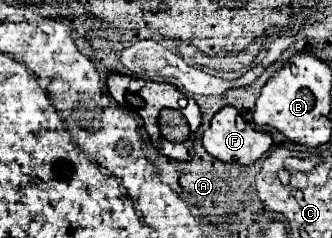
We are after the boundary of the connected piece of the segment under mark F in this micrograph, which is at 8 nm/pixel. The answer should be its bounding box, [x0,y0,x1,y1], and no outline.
[202,107,272,165]

